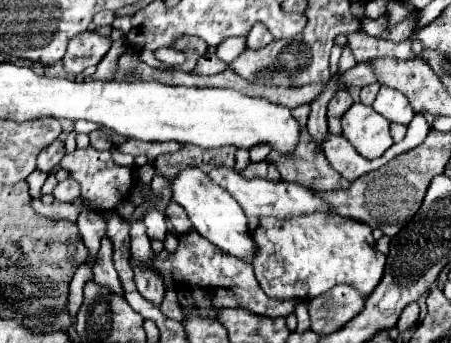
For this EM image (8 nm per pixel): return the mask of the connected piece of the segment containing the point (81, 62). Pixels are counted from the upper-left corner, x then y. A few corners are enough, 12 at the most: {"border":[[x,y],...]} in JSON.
{"border":[[82,32],[62,58],[72,76],[96,66],[112,40]]}

